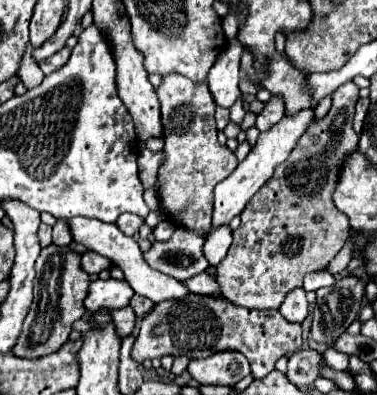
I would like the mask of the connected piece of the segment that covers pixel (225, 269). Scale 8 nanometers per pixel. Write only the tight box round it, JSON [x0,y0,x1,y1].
[216,82,358,308]

